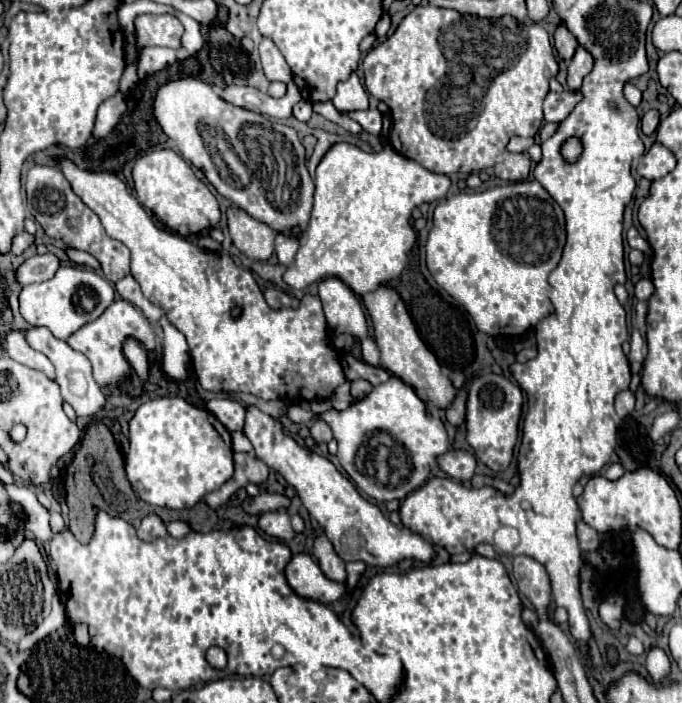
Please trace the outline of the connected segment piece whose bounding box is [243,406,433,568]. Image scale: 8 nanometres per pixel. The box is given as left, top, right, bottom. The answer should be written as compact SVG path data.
M251 406L247 408L243 434L253 444L255 456L263 460L269 468L277 470L291 486L295 486L303 506L325 528L325 536L335 546L335 552L339 554L339 558L343 558L343 562L361 560L369 566L379 568L393 566L403 558L431 562L433 544L429 540L411 532L409 528L393 526L383 516L383 512L375 504L367 502L327 458L297 446L297 442L291 436L285 436L281 424L275 418Z

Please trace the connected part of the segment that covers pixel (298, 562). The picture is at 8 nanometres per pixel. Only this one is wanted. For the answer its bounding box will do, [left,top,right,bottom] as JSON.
[287,552,345,602]

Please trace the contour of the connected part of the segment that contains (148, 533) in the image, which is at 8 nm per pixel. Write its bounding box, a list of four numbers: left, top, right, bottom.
[137,514,167,542]

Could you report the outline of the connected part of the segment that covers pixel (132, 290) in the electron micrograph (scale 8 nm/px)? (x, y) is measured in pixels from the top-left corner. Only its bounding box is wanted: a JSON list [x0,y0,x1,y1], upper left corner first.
[117,276,165,322]

